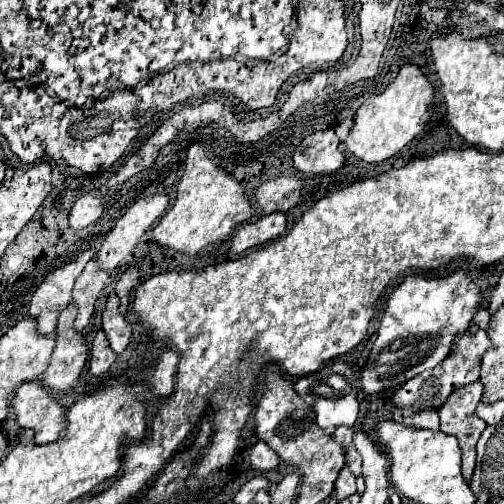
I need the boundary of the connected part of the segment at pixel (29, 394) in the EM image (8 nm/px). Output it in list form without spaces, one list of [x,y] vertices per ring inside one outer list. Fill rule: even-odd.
[[[24,382],[12,400],[16,422],[34,430],[38,444],[54,442],[66,434],[66,410],[50,396],[50,392],[34,382]]]

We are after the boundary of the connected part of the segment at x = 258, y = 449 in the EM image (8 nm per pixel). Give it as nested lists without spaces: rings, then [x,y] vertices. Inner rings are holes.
[[[258,442],[256,446],[250,448],[250,462],[252,462],[254,470],[264,472],[264,470],[278,468],[280,458],[278,458],[278,454],[266,442]]]

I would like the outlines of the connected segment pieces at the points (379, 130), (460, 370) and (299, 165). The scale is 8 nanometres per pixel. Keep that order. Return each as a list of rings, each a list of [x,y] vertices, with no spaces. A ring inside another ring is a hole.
[[[404,64],[396,76],[396,80],[378,96],[372,96],[370,100],[366,100],[354,118],[354,128],[350,130],[344,146],[360,160],[364,162],[384,162],[390,156],[398,154],[414,136],[418,136],[426,124],[430,122],[432,116],[432,106],[434,106],[434,86],[428,82],[428,78],[424,76],[424,72],[416,66],[416,64]]]
[[[472,324],[468,332],[456,336],[452,352],[444,362],[440,362],[432,370],[426,370],[426,372],[418,374],[416,378],[408,380],[402,388],[396,390],[396,394],[392,398],[394,400],[394,410],[392,412],[396,412],[398,408],[422,408],[422,406],[440,408],[444,404],[446,396],[452,394],[458,386],[466,386],[466,384],[472,384],[472,382],[478,380],[478,376],[480,376],[480,360],[482,360],[482,356],[484,356],[484,352],[488,348],[490,348],[488,334],[482,328],[478,328],[476,324]]]
[[[332,128],[306,136],[294,152],[294,168],[306,174],[334,174],[344,162],[340,140]]]

